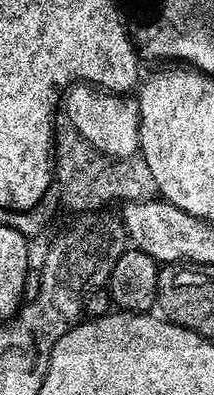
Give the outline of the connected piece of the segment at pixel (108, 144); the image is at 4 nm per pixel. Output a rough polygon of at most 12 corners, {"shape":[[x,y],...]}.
{"shape":[[84,82],[68,92],[72,131],[117,162],[138,155],[136,103]]}

